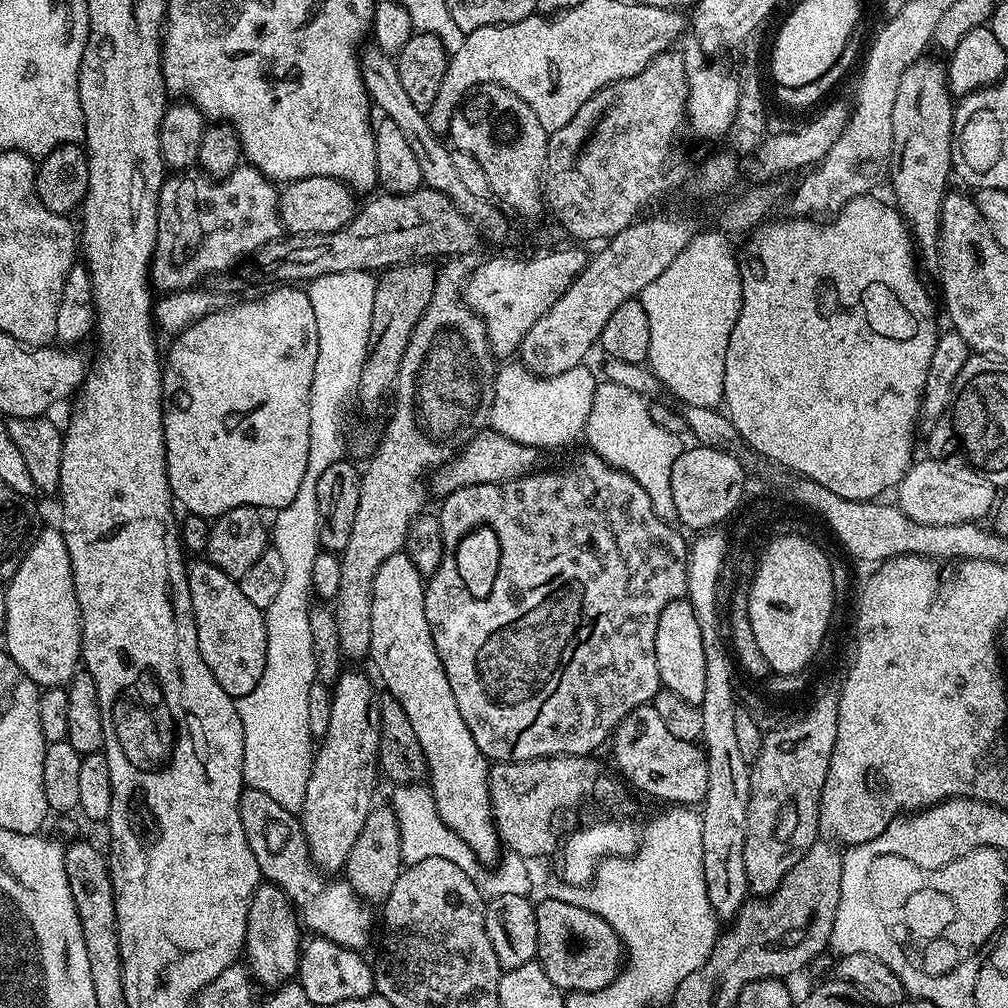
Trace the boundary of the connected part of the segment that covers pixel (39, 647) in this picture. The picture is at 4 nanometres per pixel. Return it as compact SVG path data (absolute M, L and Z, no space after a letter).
M44 527L30 550L24 555L18 570L12 575L4 590L7 594L7 626L2 630L6 638L5 651L15 664L31 678L33 684L45 688L65 687L80 666L81 618L77 592L74 590L73 570L63 532L59 527Z

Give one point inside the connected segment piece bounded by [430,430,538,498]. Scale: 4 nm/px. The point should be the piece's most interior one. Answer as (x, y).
(490, 458)

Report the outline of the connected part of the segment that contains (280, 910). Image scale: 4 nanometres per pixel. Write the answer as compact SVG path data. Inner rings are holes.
M261 882L256 887L256 892L250 902L243 950L247 966L252 972L252 978L256 981L257 985L264 987L265 984L268 990L272 990L279 985L289 983L297 975L302 947L302 935L300 936L300 932L302 933L302 925L292 901L288 899L288 895L280 888L277 888L275 884Z

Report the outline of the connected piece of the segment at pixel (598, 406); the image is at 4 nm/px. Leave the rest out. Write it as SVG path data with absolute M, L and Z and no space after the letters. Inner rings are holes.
M602 380L597 383L584 427L587 447L598 453L613 468L630 474L650 496L655 513L667 521L676 517L670 489L670 473L686 444L681 435L672 433L652 420L647 399L620 384Z

